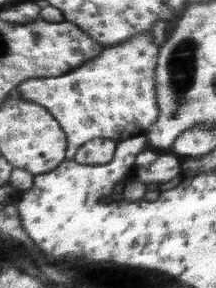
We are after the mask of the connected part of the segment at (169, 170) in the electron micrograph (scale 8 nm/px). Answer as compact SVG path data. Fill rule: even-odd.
M161 152L159 159L148 168L134 169L130 182L139 181L139 183L163 183L171 181L177 177L182 169L180 167L181 158L170 152Z

